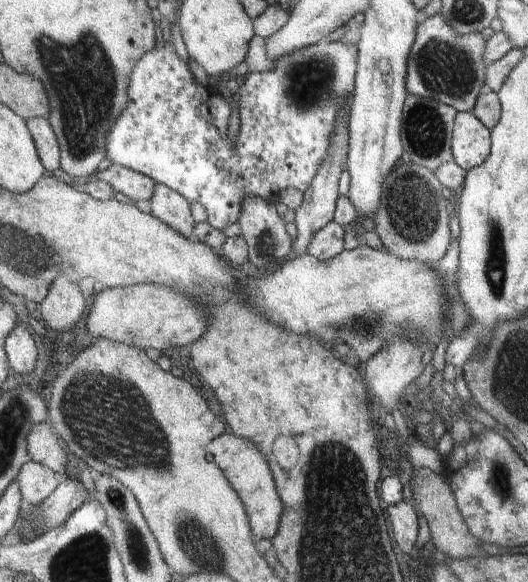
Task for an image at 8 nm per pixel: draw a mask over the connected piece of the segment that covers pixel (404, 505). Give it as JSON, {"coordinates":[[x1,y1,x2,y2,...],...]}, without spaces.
{"coordinates":[[401,501,399,504,388,505,393,532,395,532,395,542,401,546,403,552,411,552,417,542,419,534,419,514,411,506,411,502]]}

